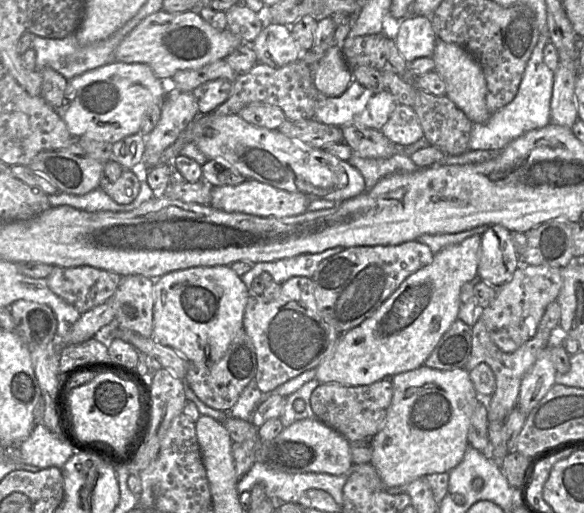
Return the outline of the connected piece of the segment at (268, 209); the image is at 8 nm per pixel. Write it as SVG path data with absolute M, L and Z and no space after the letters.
M248 179L237 185L214 186L209 205L225 212L240 212L259 217L286 218L307 211L311 198L303 193L277 189L257 180Z

